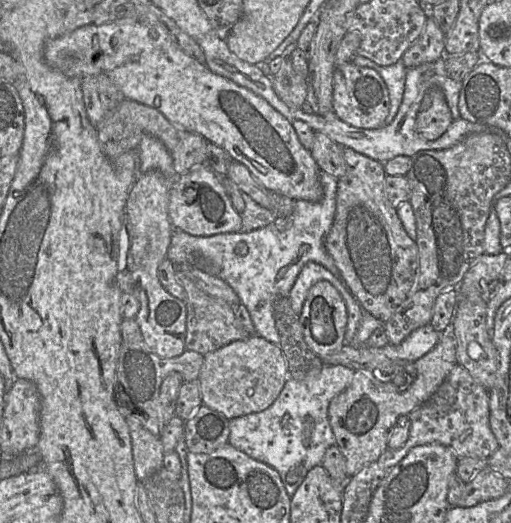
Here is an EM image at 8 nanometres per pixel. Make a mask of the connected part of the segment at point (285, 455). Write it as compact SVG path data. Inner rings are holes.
M324 365L316 373L303 379L289 379L270 407L261 412L230 420L228 444L277 470L291 496L304 481L308 472L321 465L326 450L335 444L335 435L328 416L329 404L334 397L351 384L354 374L354 369L343 365Z

